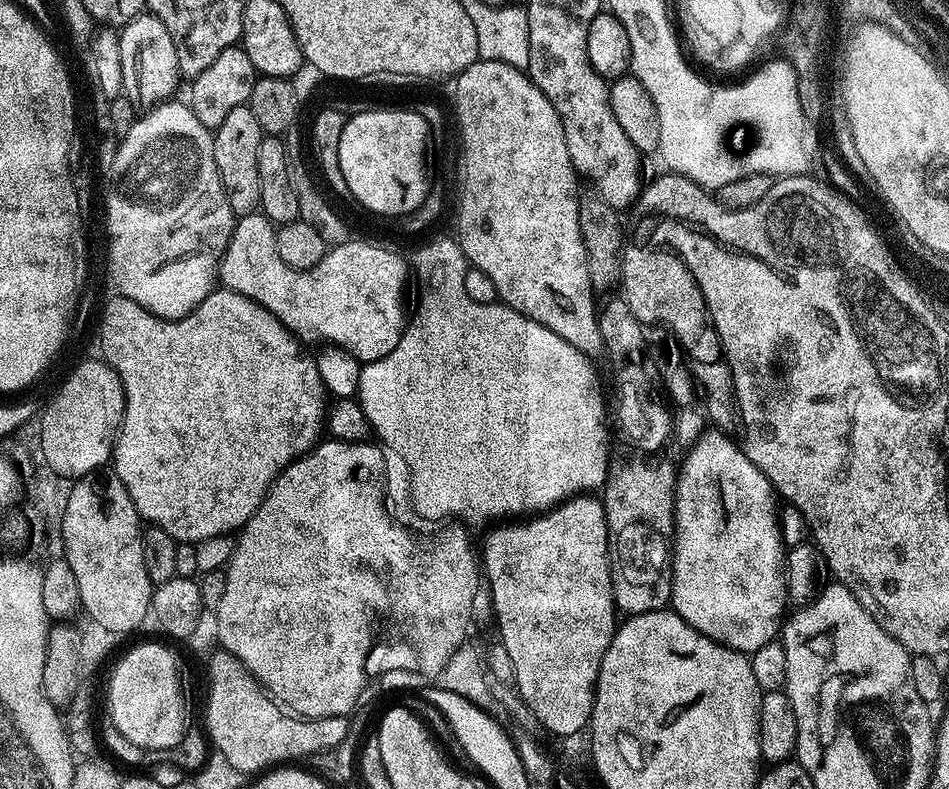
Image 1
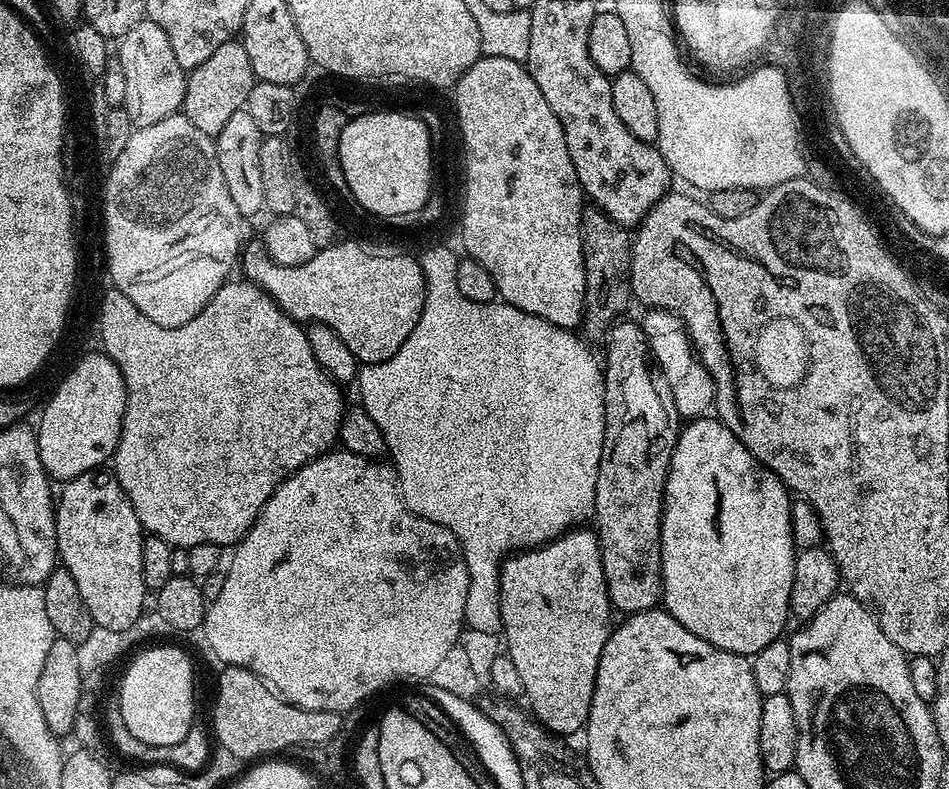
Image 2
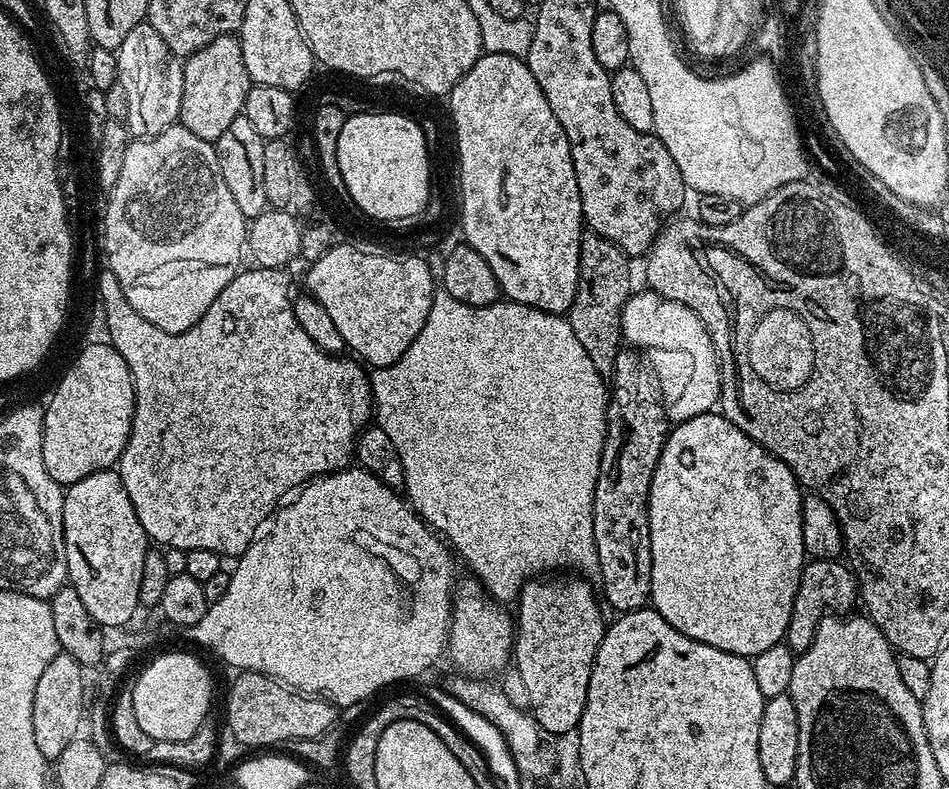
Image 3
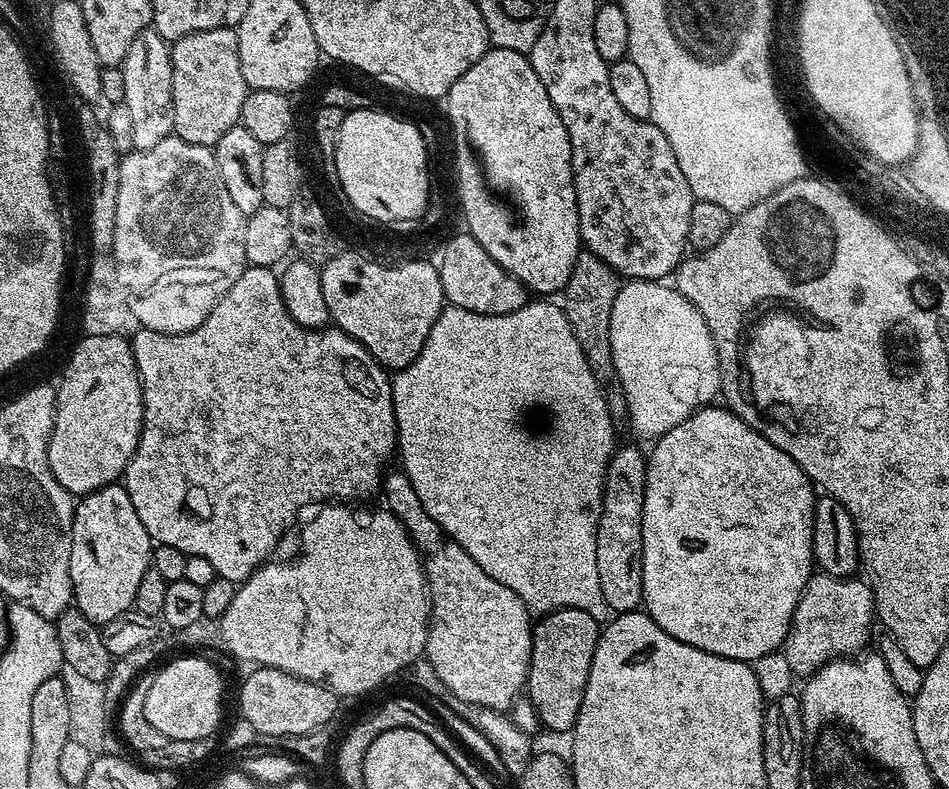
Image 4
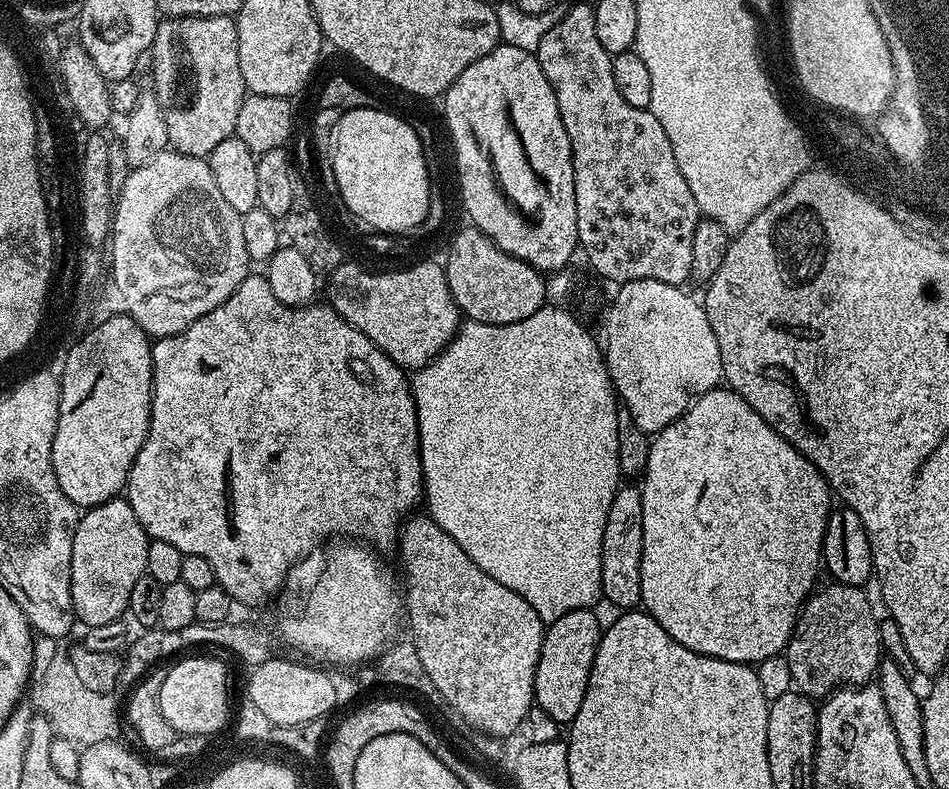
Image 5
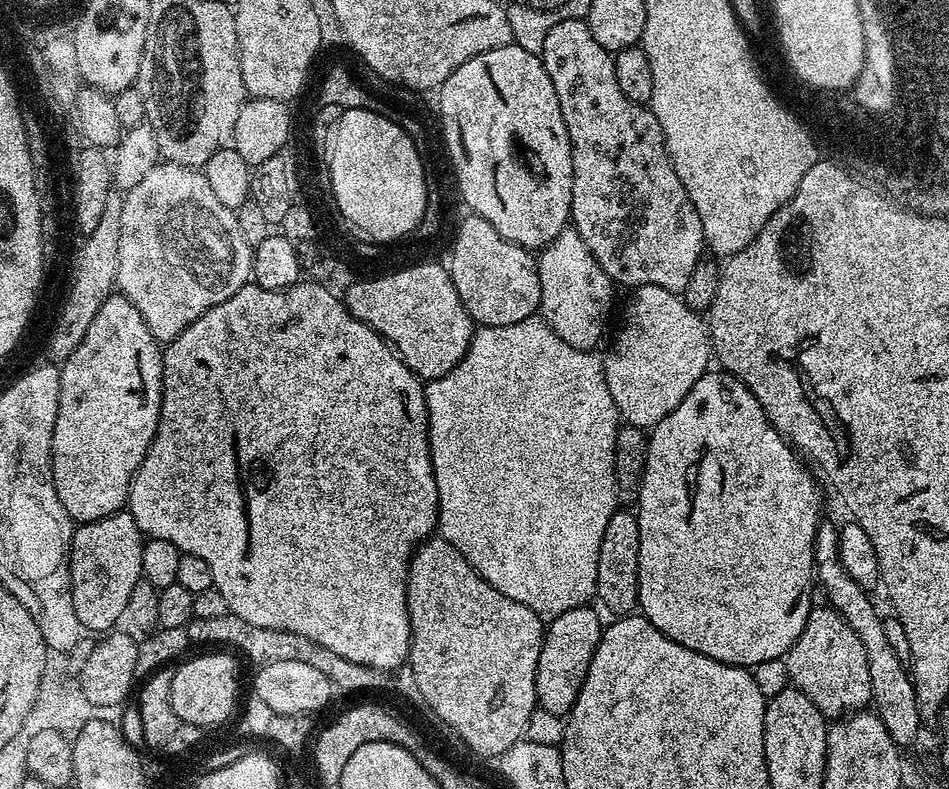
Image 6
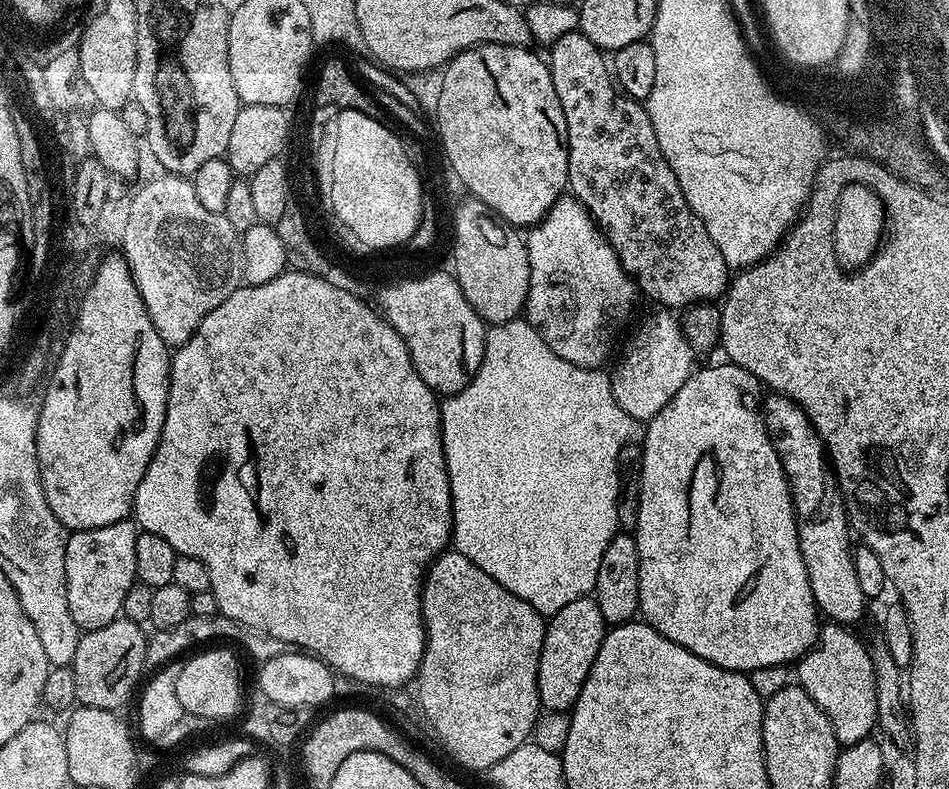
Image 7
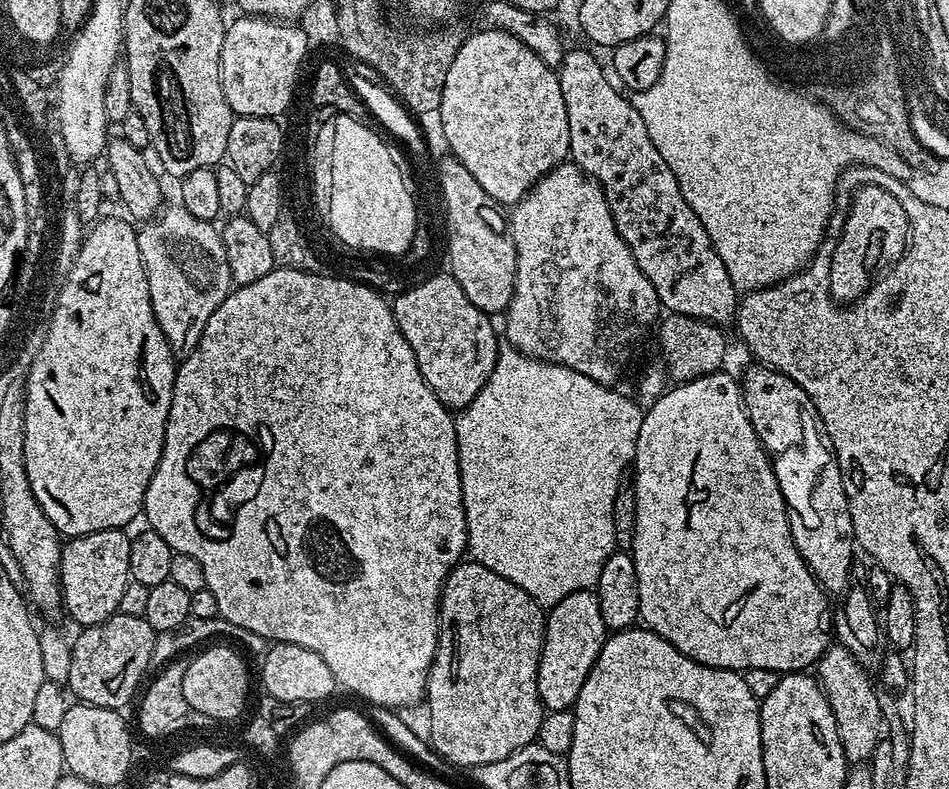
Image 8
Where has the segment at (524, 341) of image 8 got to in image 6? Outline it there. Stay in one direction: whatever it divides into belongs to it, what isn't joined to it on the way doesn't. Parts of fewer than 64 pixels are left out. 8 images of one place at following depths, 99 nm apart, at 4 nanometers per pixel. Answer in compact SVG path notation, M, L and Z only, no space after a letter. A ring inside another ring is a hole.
M575 227L564 228L558 238L539 249L536 265L540 279L540 319L547 322L562 342L570 342L575 348L595 349L595 344L604 336L604 327L612 312L614 285Z

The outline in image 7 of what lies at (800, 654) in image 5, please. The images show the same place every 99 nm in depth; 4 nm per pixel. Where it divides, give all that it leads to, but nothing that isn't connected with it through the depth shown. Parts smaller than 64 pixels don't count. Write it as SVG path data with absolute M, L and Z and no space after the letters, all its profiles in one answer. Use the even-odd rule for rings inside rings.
M828 622L819 629L816 637L816 645L811 650L801 656L794 664L795 683L826 714L830 726L836 735L836 743L840 746L857 744L869 739L877 731L878 699L875 694L875 668L872 665L871 651L864 649L864 644L855 636L855 631L849 630L845 625L835 622Z

